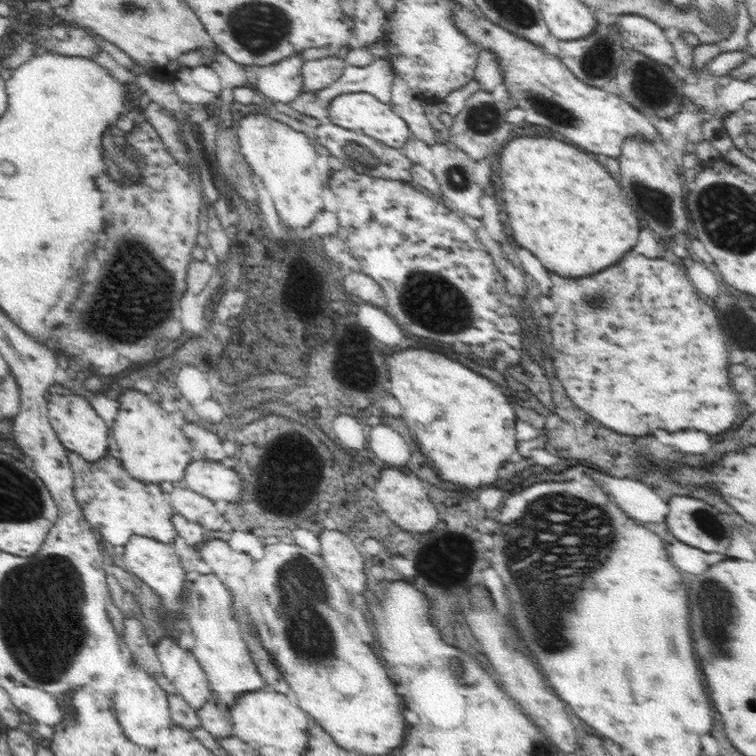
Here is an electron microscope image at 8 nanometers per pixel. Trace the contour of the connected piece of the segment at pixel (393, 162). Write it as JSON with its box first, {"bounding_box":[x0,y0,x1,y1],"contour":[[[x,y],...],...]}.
{"bounding_box":[314,121,414,183],"contour":[[[330,121],[321,122],[314,131],[318,143],[325,146],[331,156],[345,163],[345,167],[352,167],[358,173],[367,173],[369,176],[375,178],[403,180],[406,183],[413,180],[410,174],[410,168],[414,163],[404,156],[401,149],[392,148],[372,137],[366,136],[362,132],[342,128],[342,126],[338,126],[338,124]]]}

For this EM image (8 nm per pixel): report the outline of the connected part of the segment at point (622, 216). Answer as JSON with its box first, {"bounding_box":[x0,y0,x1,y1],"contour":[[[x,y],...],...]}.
{"bounding_box":[502,136,638,278],"contour":[[[518,136],[502,150],[502,168],[506,170],[504,198],[508,202],[514,240],[528,248],[548,270],[580,278],[596,274],[610,264],[616,264],[638,242],[638,218],[618,182],[588,154],[554,138]]]}

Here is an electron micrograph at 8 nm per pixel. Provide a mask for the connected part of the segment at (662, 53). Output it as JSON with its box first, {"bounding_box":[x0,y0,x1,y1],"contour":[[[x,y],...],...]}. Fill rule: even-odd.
{"bounding_box":[613,14,677,68],"contour":[[[623,14],[613,17],[624,42],[656,62],[672,68],[677,62],[672,43],[666,39],[664,28],[644,15]]]}

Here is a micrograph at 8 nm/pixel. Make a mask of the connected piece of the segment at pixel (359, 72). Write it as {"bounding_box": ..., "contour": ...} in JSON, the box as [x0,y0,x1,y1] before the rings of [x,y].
{"bounding_box":[315,58,394,109],"contour":[[[378,58],[372,64],[360,68],[346,65],[342,74],[328,87],[317,92],[315,100],[327,109],[334,98],[351,92],[367,92],[380,102],[391,105],[394,72],[386,58]]]}

